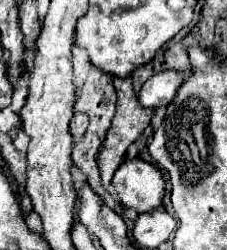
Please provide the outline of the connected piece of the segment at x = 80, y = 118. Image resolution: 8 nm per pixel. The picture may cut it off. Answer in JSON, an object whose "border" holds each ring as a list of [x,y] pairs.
{"border":[[[77,112],[77,114],[73,116],[73,120],[71,120],[71,134],[73,134],[73,138],[81,136],[81,134],[87,130],[87,126],[89,126],[87,116],[85,116],[83,112]]]}

